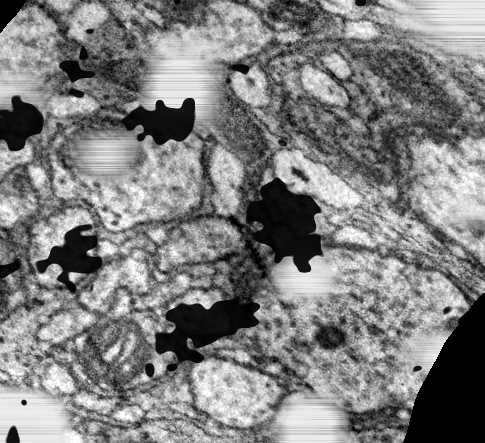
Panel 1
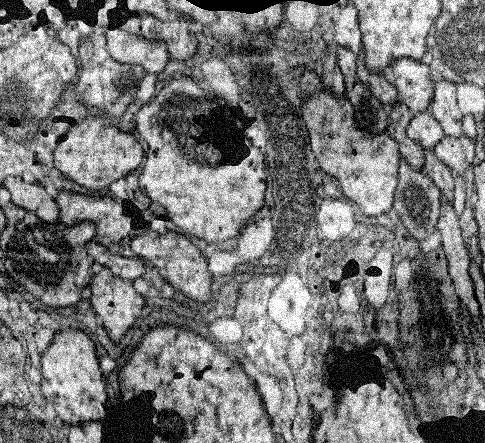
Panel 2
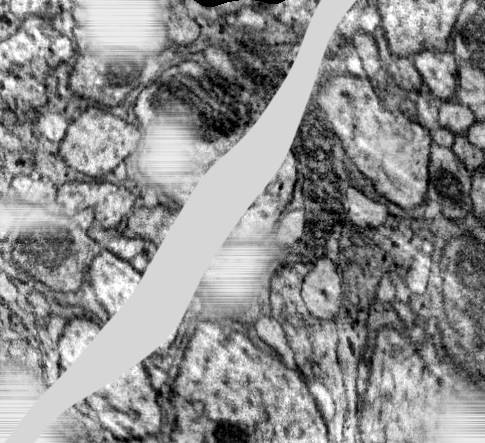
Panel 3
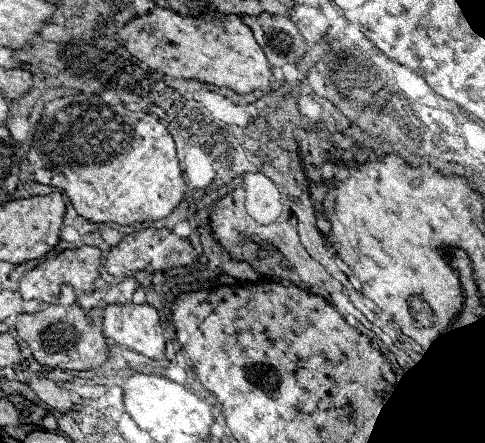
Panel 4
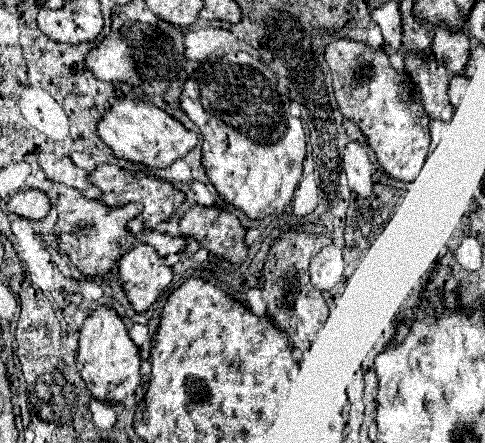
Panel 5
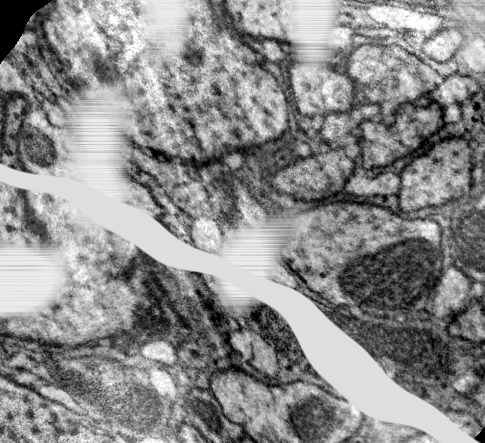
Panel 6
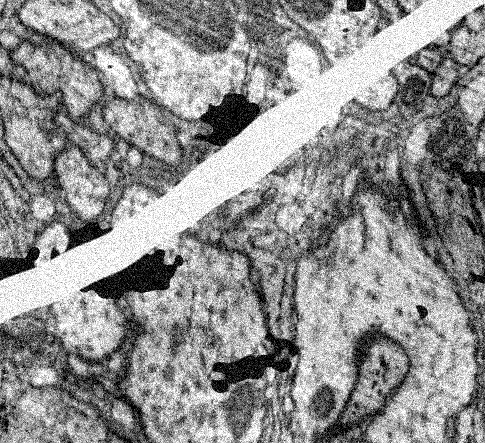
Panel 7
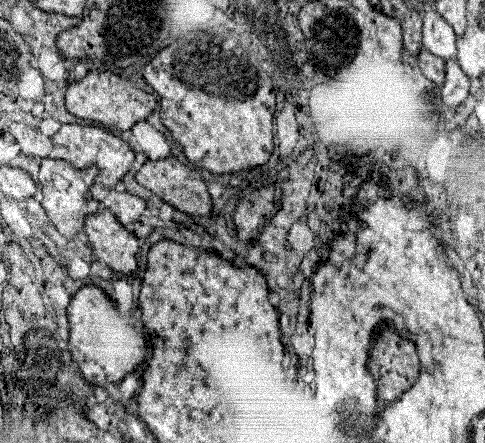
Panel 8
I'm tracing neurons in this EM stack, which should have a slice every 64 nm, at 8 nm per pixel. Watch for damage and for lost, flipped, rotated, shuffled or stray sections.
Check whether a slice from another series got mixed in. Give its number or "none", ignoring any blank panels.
none

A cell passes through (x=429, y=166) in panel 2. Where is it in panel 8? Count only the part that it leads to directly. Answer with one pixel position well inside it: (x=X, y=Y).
(x=434, y=69)

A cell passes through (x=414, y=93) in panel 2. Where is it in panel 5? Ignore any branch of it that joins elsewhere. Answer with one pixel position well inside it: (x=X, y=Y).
(x=450, y=48)

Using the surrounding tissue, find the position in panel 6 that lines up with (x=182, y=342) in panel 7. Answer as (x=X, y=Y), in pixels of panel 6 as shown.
(x=193, y=67)

